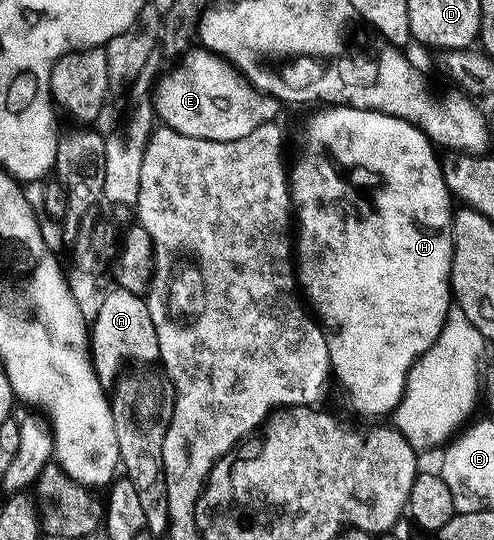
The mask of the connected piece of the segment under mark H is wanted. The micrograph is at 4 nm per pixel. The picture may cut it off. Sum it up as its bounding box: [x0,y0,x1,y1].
[288,104,455,415]

